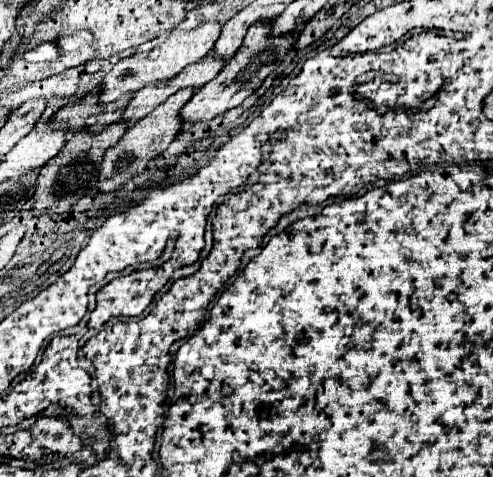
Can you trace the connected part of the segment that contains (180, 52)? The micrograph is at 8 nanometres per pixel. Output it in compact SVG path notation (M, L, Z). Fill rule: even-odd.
M206 22L202 24L198 30L182 34L182 36L172 36L168 38L164 44L156 46L154 50L150 50L148 54L134 54L130 58L122 58L114 64L114 68L102 78L100 86L98 86L98 102L102 102L102 106L118 100L120 96L134 96L140 88L144 86L152 86L156 82L164 82L168 78L172 78L174 74L180 74L186 66L202 60L214 46L214 42L220 36L220 24L212 24Z

